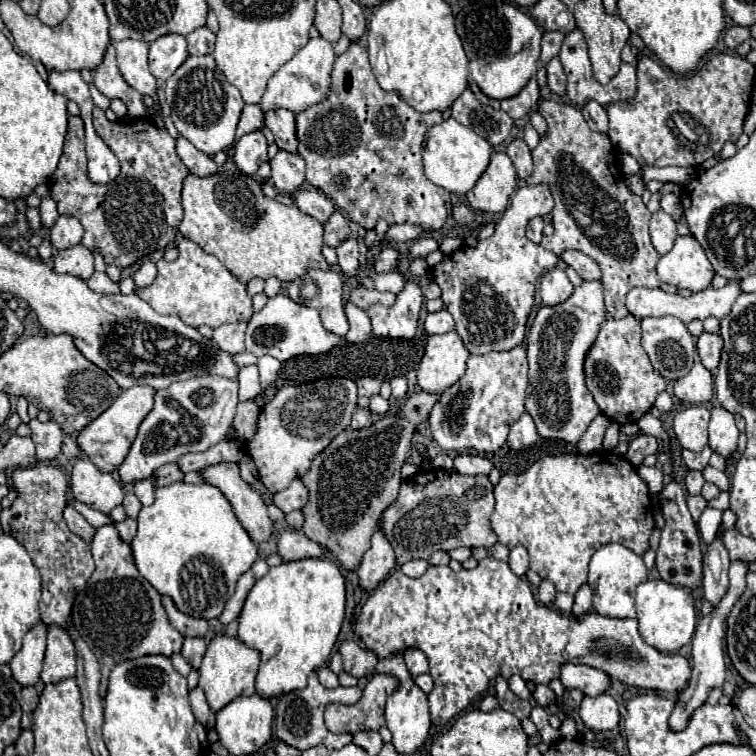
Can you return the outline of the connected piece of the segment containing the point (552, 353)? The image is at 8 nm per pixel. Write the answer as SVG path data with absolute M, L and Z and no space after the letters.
M582 282L578 288L574 288L574 294L556 306L542 306L530 326L528 334L528 378L530 378L530 388L526 396L526 412L532 416L536 430L542 438L552 438L552 440L564 440L570 444L576 444L590 422L600 414L592 394L586 388L586 376L584 376L584 358L588 350L592 348L592 342L596 340L596 334L600 332L600 324L606 320L606 308L604 308L604 294L602 294L602 282Z

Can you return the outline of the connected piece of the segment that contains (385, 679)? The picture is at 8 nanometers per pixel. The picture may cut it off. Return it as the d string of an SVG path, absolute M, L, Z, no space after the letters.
M374 674L362 692L362 698L352 704L328 704L324 710L326 728L334 734L378 730L384 724L386 698L398 688L398 680L386 674Z

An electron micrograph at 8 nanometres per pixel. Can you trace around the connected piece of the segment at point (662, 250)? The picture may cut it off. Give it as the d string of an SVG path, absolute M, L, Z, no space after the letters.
M662 210L654 212L650 218L650 236L652 244L658 254L666 254L672 250L674 240L676 240L676 222Z

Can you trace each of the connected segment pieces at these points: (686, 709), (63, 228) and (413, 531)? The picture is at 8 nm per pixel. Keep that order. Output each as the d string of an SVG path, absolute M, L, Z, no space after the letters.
M732 562L730 564L730 590L724 596L724 600L720 602L720 606L716 606L712 610L712 614L702 616L700 624L696 626L694 638L692 638L692 678L688 682L688 686L678 694L678 706L670 716L670 728L672 730L682 730L686 726L688 716L694 712L694 708L702 706L708 698L708 690L722 686L724 684L724 676L726 676L726 666L724 666L724 648L722 648L722 638L724 638L724 624L728 618L730 608L734 606L734 602L738 600L738 596L742 594L742 590L746 588L746 572L748 566L742 562Z
M60 216L58 222L50 230L50 242L56 248L64 250L64 248L78 246L80 240L82 240L82 234L84 234L84 228L82 228L82 224L76 218Z
M438 468L420 470L414 478L404 480L400 484L400 494L396 502L392 502L388 510L384 510L380 520L380 530L396 552L396 568L400 568L408 560L416 558L428 560L438 550L452 550L458 546L492 548L496 544L496 534L490 528L490 514L494 512L492 488L494 486L490 484L488 476L464 476L454 470L438 470Z

